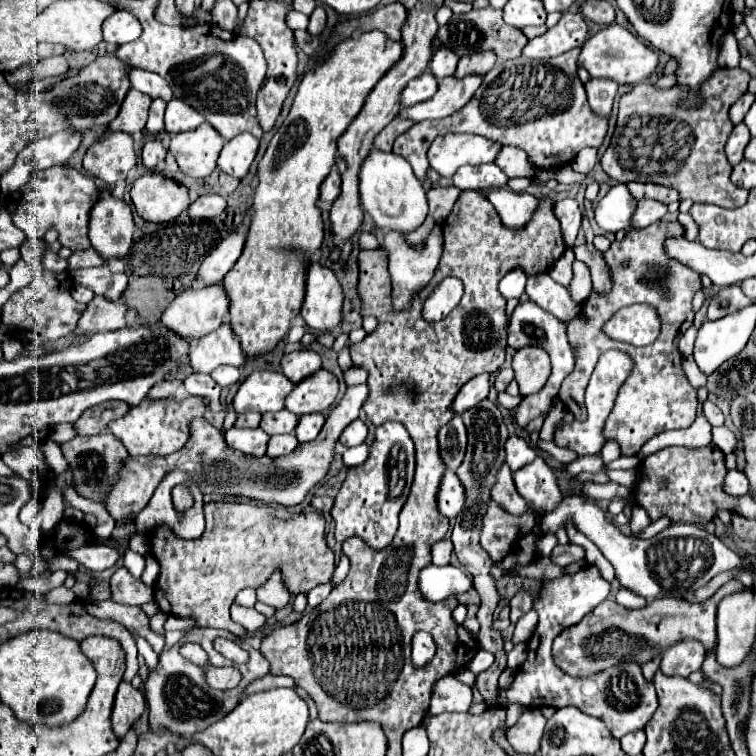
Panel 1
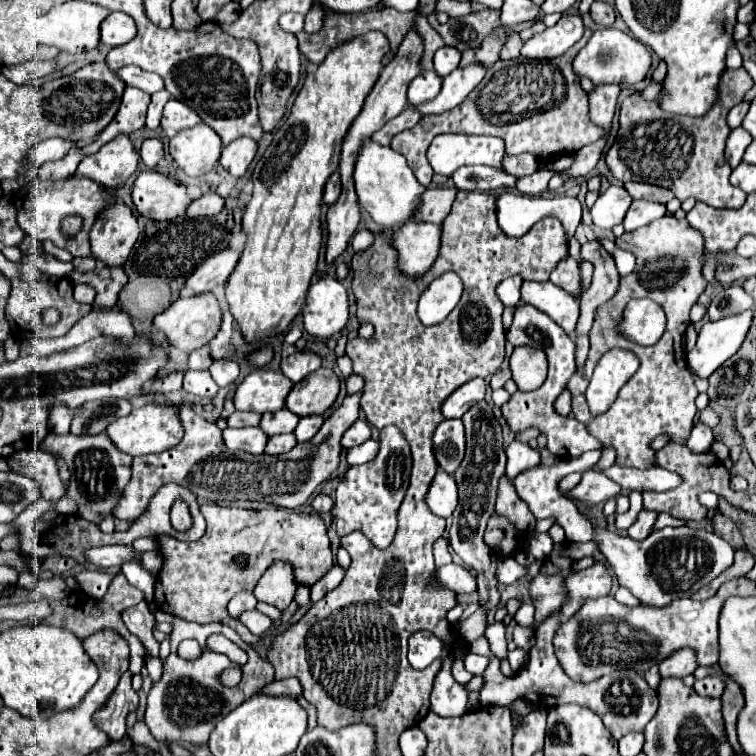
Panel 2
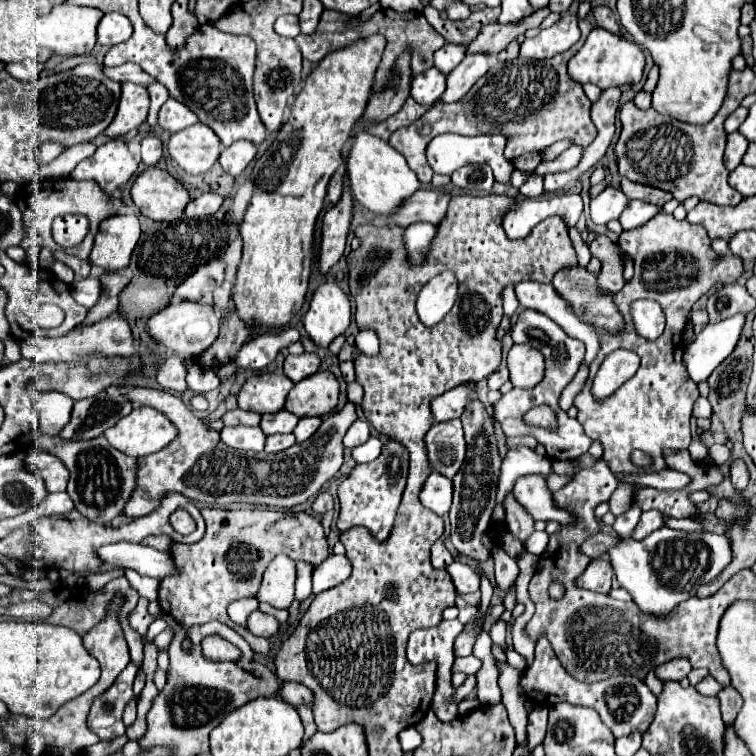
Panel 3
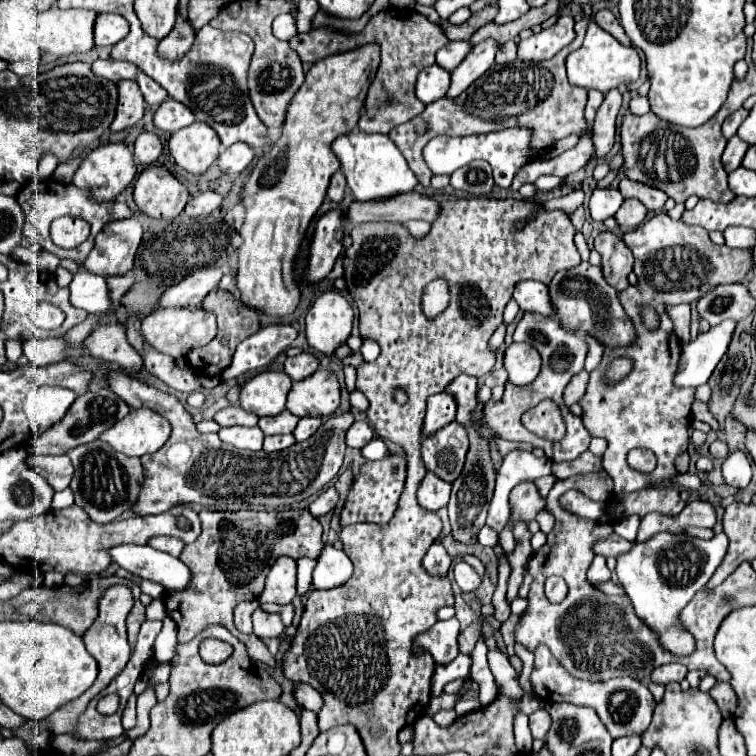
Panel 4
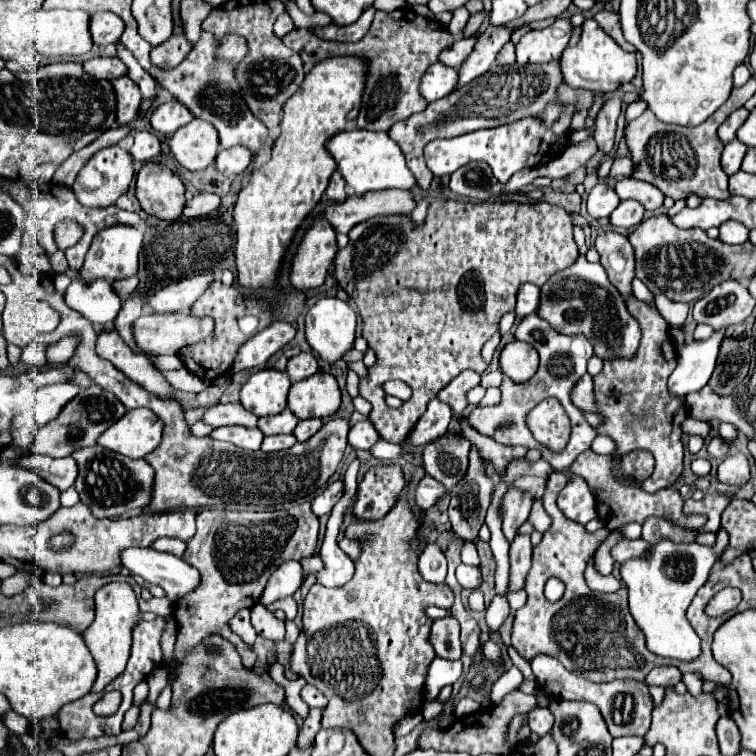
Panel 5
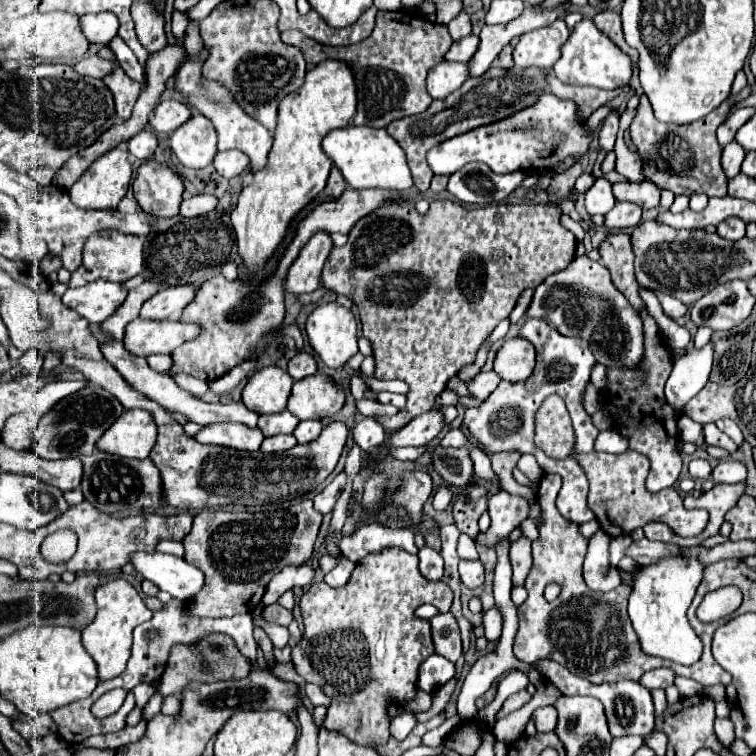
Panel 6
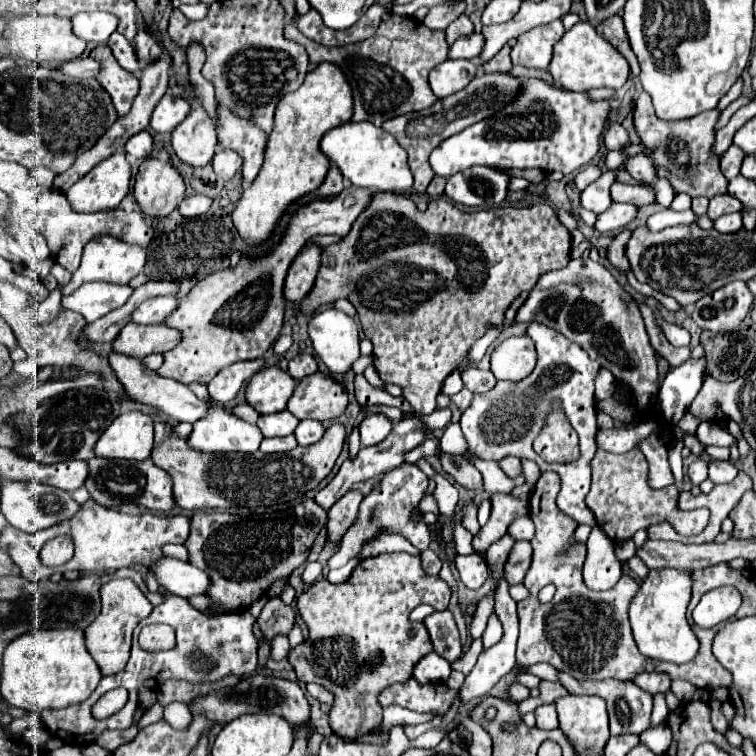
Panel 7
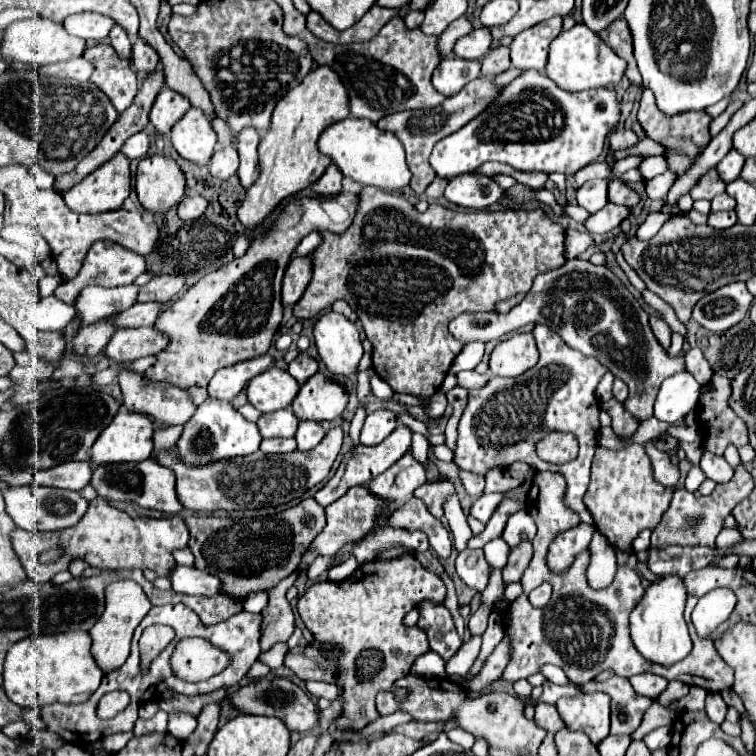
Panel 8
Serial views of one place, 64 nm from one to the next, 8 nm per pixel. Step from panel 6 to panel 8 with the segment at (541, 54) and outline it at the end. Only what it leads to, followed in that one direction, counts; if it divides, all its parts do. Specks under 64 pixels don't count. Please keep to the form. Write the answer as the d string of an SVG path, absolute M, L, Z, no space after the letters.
M556 16L514 36L514 42L510 44L512 64L520 70L534 68L542 72L548 60L548 46L560 32L562 32L562 18Z

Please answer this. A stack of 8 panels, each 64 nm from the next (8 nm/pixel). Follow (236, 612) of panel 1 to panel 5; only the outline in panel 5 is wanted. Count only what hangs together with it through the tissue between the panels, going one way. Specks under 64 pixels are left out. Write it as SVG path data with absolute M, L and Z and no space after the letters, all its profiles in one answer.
M256 604L251 611L251 623L257 634L265 639L280 642L284 640L284 622L268 612L262 604Z

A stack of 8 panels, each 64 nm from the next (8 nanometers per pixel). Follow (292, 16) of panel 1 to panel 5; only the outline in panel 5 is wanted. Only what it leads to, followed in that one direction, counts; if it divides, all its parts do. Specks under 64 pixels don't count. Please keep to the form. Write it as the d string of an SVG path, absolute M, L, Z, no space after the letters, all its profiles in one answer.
M282 14L276 22L274 22L274 32L276 32L276 36L280 38L280 36L284 36L286 32L290 32L295 28L294 24L292 24L292 20L290 20L290 16L288 14Z

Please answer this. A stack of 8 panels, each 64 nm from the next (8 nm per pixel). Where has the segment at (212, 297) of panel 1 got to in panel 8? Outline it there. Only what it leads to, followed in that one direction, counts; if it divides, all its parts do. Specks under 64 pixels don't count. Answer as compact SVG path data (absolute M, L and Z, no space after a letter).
M122 328L108 342L106 354L116 362L132 362L142 356L158 354L168 344L168 336L156 328Z

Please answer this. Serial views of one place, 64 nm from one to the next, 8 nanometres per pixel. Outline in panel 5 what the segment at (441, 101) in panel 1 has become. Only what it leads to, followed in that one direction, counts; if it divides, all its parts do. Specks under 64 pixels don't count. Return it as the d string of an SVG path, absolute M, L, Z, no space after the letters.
M489 25L488 30L482 36L478 36L478 42L476 42L472 54L460 66L456 88L462 88L468 82L472 82L474 78L486 74L490 70L490 66L494 64L500 48L510 40L510 34L512 32L508 28Z

